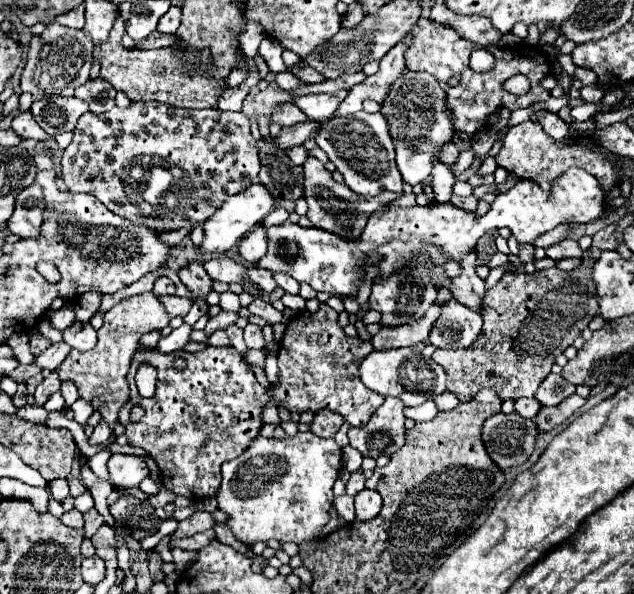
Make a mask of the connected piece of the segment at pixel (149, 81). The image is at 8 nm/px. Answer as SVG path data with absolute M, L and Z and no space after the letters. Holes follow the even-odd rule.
M118 16L108 42L94 48L94 58L100 60L100 76L108 80L116 90L126 92L130 100L156 100L156 102L168 102L172 106L178 106L178 98L182 98L182 106L178 108L212 109L218 108L218 98L224 90L222 84L218 84L212 78L210 68L210 50L190 50L186 52L188 62L180 64L173 56L168 56L166 48L160 50L126 50L120 44L122 40L122 18ZM196 66L202 66L206 72L196 72Z

